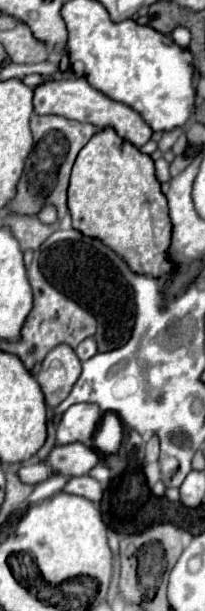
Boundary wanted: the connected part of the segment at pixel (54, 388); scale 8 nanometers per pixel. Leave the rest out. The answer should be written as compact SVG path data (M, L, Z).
M61 345L49 351L49 355L43 359L41 373L37 375L37 381L45 393L49 409L57 407L69 395L79 375L81 375L81 359L77 359L73 347Z

